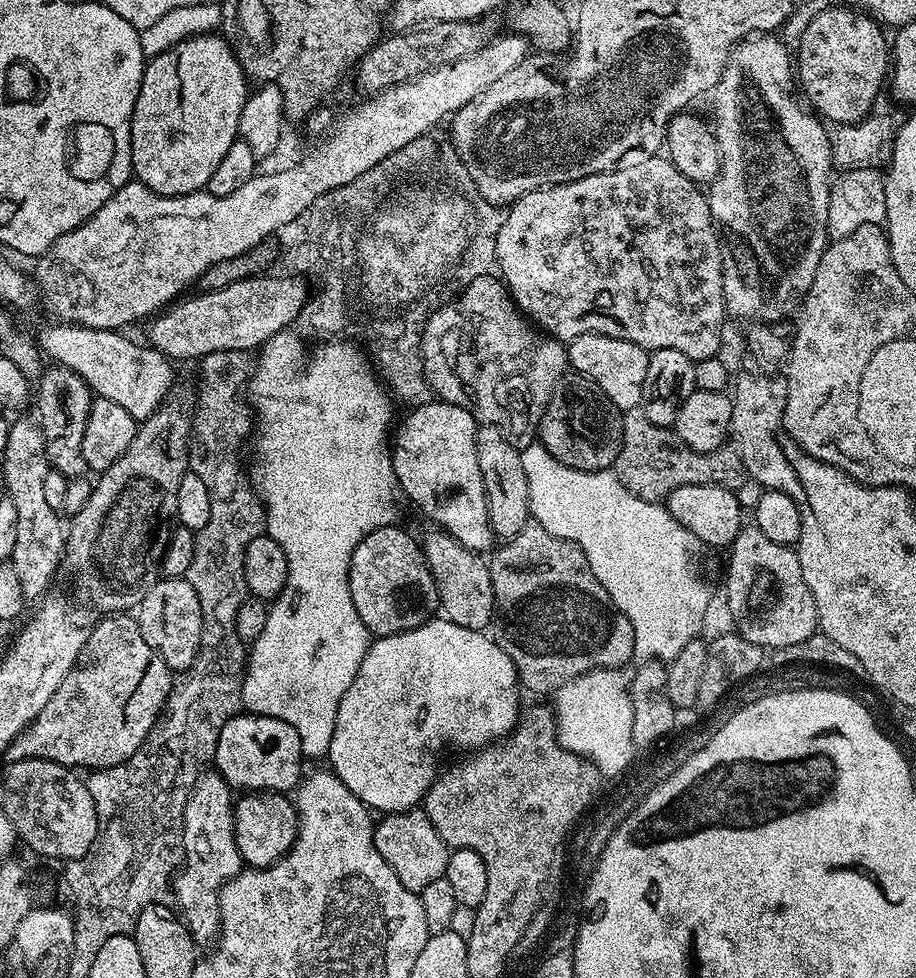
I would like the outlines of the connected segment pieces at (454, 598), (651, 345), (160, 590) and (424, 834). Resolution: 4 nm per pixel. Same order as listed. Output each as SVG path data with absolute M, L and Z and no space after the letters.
M431 531L422 536L422 551L434 580L443 619L466 626L466 630L484 632L491 625L494 612L494 586L489 561L462 546L462 542L454 539L449 532Z
M657 154L646 158L646 162L634 162L634 166L615 168L602 174L590 174L586 178L539 188L526 194L507 209L496 239L496 261L500 267L499 279L503 280L508 293L516 301L517 308L528 317L537 329L561 342L570 342L582 334L602 334L610 338L622 338L638 346L655 350L673 348L693 362L716 356L720 348L720 331L726 321L724 306L725 253L722 251L722 237L710 214L707 195L692 183L686 174L677 170L672 161Z
M187 577L157 579L137 605L136 617L146 644L162 657L173 672L184 671L196 661L203 629L201 602Z
M422 810L394 812L383 817L384 820L372 829L374 846L382 858L386 858L386 866L398 874L398 882L406 886L406 890L419 894L430 886L430 882L438 882L446 874L448 861L448 843L440 837L438 830L430 822L430 818Z

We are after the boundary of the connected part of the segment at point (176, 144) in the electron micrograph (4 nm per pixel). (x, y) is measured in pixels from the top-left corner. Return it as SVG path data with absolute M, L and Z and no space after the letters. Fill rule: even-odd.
M220 34L192 36L151 57L144 65L132 111L130 138L135 179L158 196L185 196L207 189L210 174L214 174L226 150L239 137L239 119L249 95L250 81L242 70L235 47L229 41L227 44Z

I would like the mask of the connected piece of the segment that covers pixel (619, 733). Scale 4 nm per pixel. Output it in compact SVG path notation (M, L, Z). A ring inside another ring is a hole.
M595 668L554 692L556 739L566 750L589 760L604 778L627 773L633 767L632 759L638 755L632 737L632 693L624 674L618 668Z

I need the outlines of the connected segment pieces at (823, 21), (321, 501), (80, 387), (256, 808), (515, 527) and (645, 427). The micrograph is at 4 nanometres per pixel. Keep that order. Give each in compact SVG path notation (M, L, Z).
M857 9L850 14L824 14L810 26L802 44L802 74L810 96L820 106L818 114L823 119L838 124L857 124L873 111L872 106L890 72L890 44L882 31L883 27L873 17Z
M289 330L274 334L259 349L254 360L254 371L250 379L250 405L254 413L254 440L256 438L256 453L252 456L252 468L250 467L250 479L260 501L264 503L264 522L266 535L274 538L278 546L282 546L282 554L286 554L286 586L282 594L271 601L268 617L266 618L266 630L258 634L258 638L250 645L250 651L246 656L244 669L244 685L240 691L242 704L249 713L257 716L273 716L298 730L300 748L305 757L327 757L330 750L330 738L334 738L334 726L338 718L338 706L354 678L358 674L358 666L362 666L362 658L368 652L370 633L368 627L358 618L358 610L354 610L354 598L350 598L350 558L362 542L366 534L370 534L376 528L387 524L396 524L400 508L396 505L398 497L398 485L394 466L392 465L392 450L390 447L390 432L387 432L388 423L392 420L393 397L386 391L385 385L372 373L368 360L352 344L320 344L304 360L304 344L295 336L295 331Z
M59 366L45 367L38 387L40 397L36 400L34 416L44 435L48 463L64 476L83 477L88 472L88 467L86 458L82 458L82 434L86 428L86 418L90 414L94 393L77 372Z
M283 792L244 794L234 804L234 834L241 861L250 868L268 868L292 849L300 823L295 803Z
M489 424L477 427L476 445L492 535L501 541L510 541L530 522L530 486L526 486L526 470L522 470L521 449L510 446L506 434L498 426Z
M643 407L627 409L622 419L622 442L614 471L630 494L643 500L664 502L678 486L720 484L724 488L740 490L746 481L744 463L735 447L725 446L713 452L694 450L686 446L672 428L654 426L654 422L646 418Z

